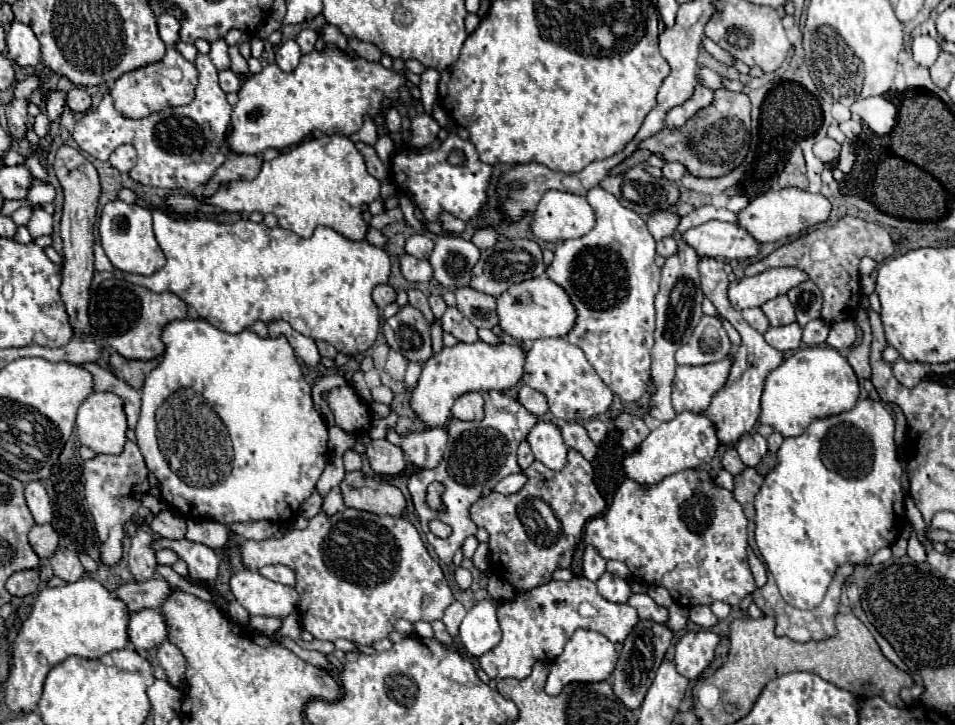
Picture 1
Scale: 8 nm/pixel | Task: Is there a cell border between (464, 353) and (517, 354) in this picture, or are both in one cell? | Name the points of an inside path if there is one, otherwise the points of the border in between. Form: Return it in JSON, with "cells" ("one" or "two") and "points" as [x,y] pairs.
{"cells":"one","points":[[504,357]]}

